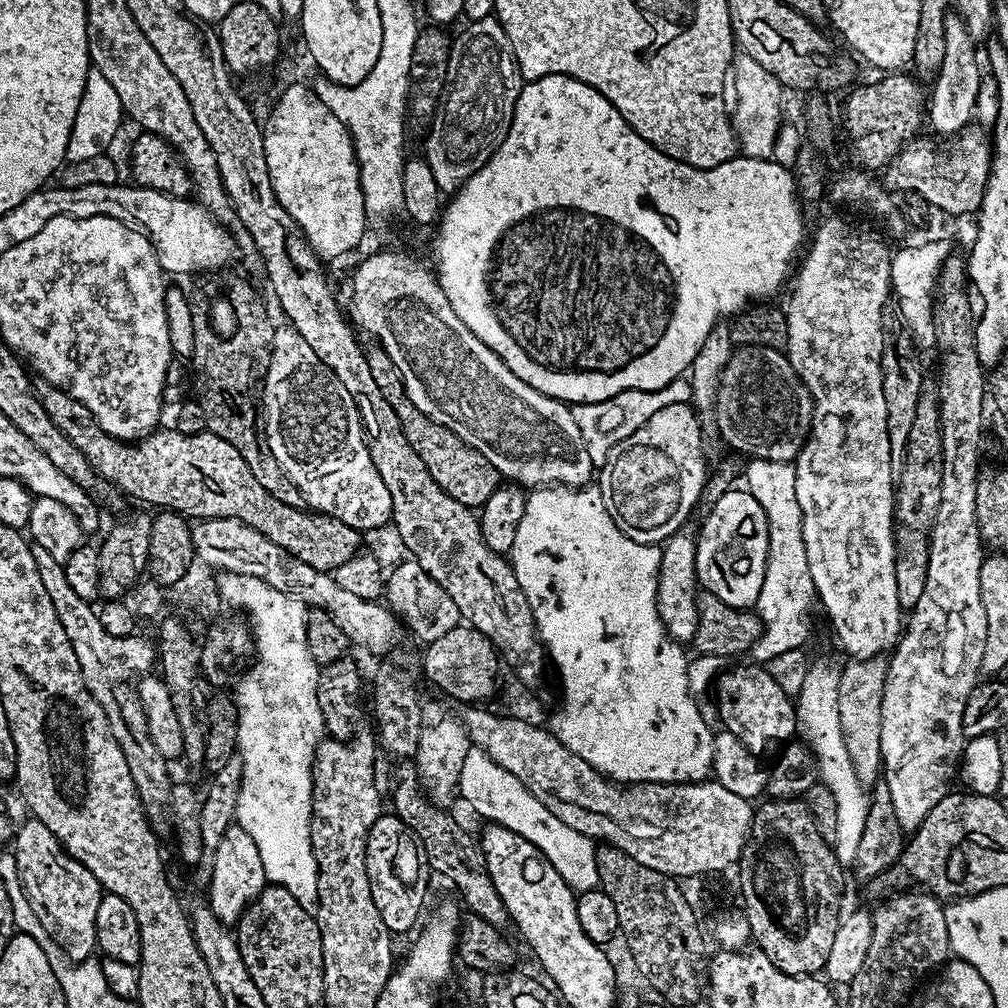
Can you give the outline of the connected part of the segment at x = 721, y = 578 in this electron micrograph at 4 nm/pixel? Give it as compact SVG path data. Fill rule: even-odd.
M733 490L722 494L722 498L718 498L716 505L710 509L708 513L703 517L704 525L698 529L698 539L696 541L696 578L701 589L713 592L718 598L722 598L722 602L726 602L726 606L731 608L746 608L751 609L756 603L756 599L759 596L759 591L762 588L763 576L766 574L767 566L767 548L768 548L768 526L767 516L764 513L762 506L759 502L752 497L751 493L747 490Z

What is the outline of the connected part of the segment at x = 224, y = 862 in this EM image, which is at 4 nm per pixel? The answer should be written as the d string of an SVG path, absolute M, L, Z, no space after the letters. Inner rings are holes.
M233 826L222 834L222 842L218 842L216 851L211 853L210 863L212 881L206 886L206 903L223 924L235 925L250 901L266 886L262 854L258 854L258 846L254 846L254 838L250 838L246 830Z

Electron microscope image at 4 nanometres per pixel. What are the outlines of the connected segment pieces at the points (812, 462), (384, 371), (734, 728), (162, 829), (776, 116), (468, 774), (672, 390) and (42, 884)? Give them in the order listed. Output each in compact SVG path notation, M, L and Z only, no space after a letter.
M832 216L820 229L816 232L816 237L807 245L808 257L804 260L804 265L799 268L795 273L796 276L796 289L792 292L792 301L789 302L788 308L786 307L786 315L788 317L788 343L786 345L786 355L790 366L794 366L794 370L798 374L798 378L802 384L808 387L808 392L812 395L812 429L808 435L807 442L802 446L802 450L796 455L794 465L796 468L796 486L797 486L797 498L798 505L801 507L802 514L802 538L805 540L806 548L806 560L809 563L810 576L813 579L813 584L816 587L816 600L818 601L819 607L824 607L824 612L828 615L828 620L832 623L832 628L836 631L836 636L840 639L840 644L849 653L849 657L855 658L857 660L871 660L873 658L879 657L880 652L887 653L889 650L895 649L896 645L900 643L900 634L902 631L902 616L900 620L900 615L902 615L902 609L900 603L898 602L898 582L894 582L894 566L896 564L896 538L894 535L894 469L892 467L892 455L890 454L890 438L888 437L888 423L886 422L886 394L882 394L882 358L886 351L886 344L884 345L884 307L888 304L888 296L890 300L890 293L892 289L891 280L891 262L893 257L893 249L888 249L888 244L879 236L876 232L871 232L868 228L859 228L856 224L851 224L848 220L843 220L840 216Z
M379 346L367 349L368 361L370 362L370 374L374 374L374 382L378 382L378 390L382 390L382 398L394 406L394 414L398 414L398 422L402 426L402 434L406 434L406 442L414 446L414 454L422 458L426 470L430 470L430 478L450 494L450 498L458 498L466 507L473 510L479 509L494 494L494 490L500 487L502 477L498 469L484 457L474 446L462 442L454 430L434 422L410 398L404 389L404 383L400 377L400 371L394 366L388 353Z
M751 666L752 668L732 668L719 677L718 680L718 703L720 706L720 719L723 727L740 737L740 741L751 752L765 754L773 748L779 749L785 742L791 741L795 732L798 732L796 719L796 705L793 697L783 692L782 686L774 680L764 666Z
M32 544L32 553L34 562L38 566L38 578L42 578L42 586L46 586L46 594L50 594L50 602L54 602L58 622L62 622L62 630L66 630L66 638L70 638L70 642L74 646L74 654L78 654L78 666L82 678L86 682L90 694L94 694L95 700L102 706L107 720L110 722L111 733L114 734L115 740L126 755L126 764L130 766L144 812L152 824L152 831L163 836L167 830L168 833L170 830L170 807L174 780L173 777L168 777L169 761L158 750L149 734L149 722L146 720L145 707L140 694L140 681L153 671L154 665L157 663L157 649L153 645L151 648L140 634L126 638L114 638L114 634L106 634L106 630L102 630L102 622L98 622L96 617L97 609L89 601L78 598L78 594L74 594L74 590L70 587L70 581L66 578L66 570L62 561L53 558L49 552L42 550L42 546L37 544Z
M743 54L734 60L734 84L736 80L736 109L731 109L732 128L743 155L759 160L770 160L774 154L774 142L782 123L780 107L784 104L786 89L762 67L762 62Z
M469 747L466 754L466 762L462 764L458 796L459 799L464 799L484 819L484 822L501 824L506 826L506 830L514 830L514 834L522 834L522 838L526 838L526 842L534 842L534 846L538 846L538 850L547 858L550 866L554 866L554 870L558 870L558 874L562 874L562 878L572 887L573 892L588 894L591 893L591 888L594 890L600 888L598 862L596 861L597 845L592 837L578 834L578 830L570 830L570 826L566 826L566 822L562 822L562 818L554 815L542 802L538 802L538 798L534 798L534 794L530 794L530 790L526 790L523 782L514 778L514 774L510 774L510 770L498 766L498 762L494 762L490 758L490 754L486 754L478 747Z
M681 378L672 380L665 388L658 390L638 390L637 388L627 388L625 392L614 394L602 402L593 404L571 405L574 414L574 422L578 422L578 430L582 430L582 442L586 442L586 454L590 454L593 465L599 466L606 462L610 450L622 442L622 438L630 438L634 430L638 430L658 410L666 406L675 404L686 404L692 399L692 390L687 379Z
M35 818L19 825L14 839L14 855L18 862L18 878L26 890L30 910L38 914L38 922L46 934L73 962L87 960L97 951L96 918L102 889L98 878L82 866Z

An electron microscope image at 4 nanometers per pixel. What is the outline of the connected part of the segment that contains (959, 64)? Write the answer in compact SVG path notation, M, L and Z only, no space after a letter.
M948 11L946 14L946 54L942 57L942 66L936 72L935 80L931 81L930 99L926 104L927 127L941 132L941 137L955 137L973 123L972 115L976 112L976 99L980 96L980 66L982 70L981 61L976 61L976 48L978 48L977 41L972 39L964 19L955 11Z

